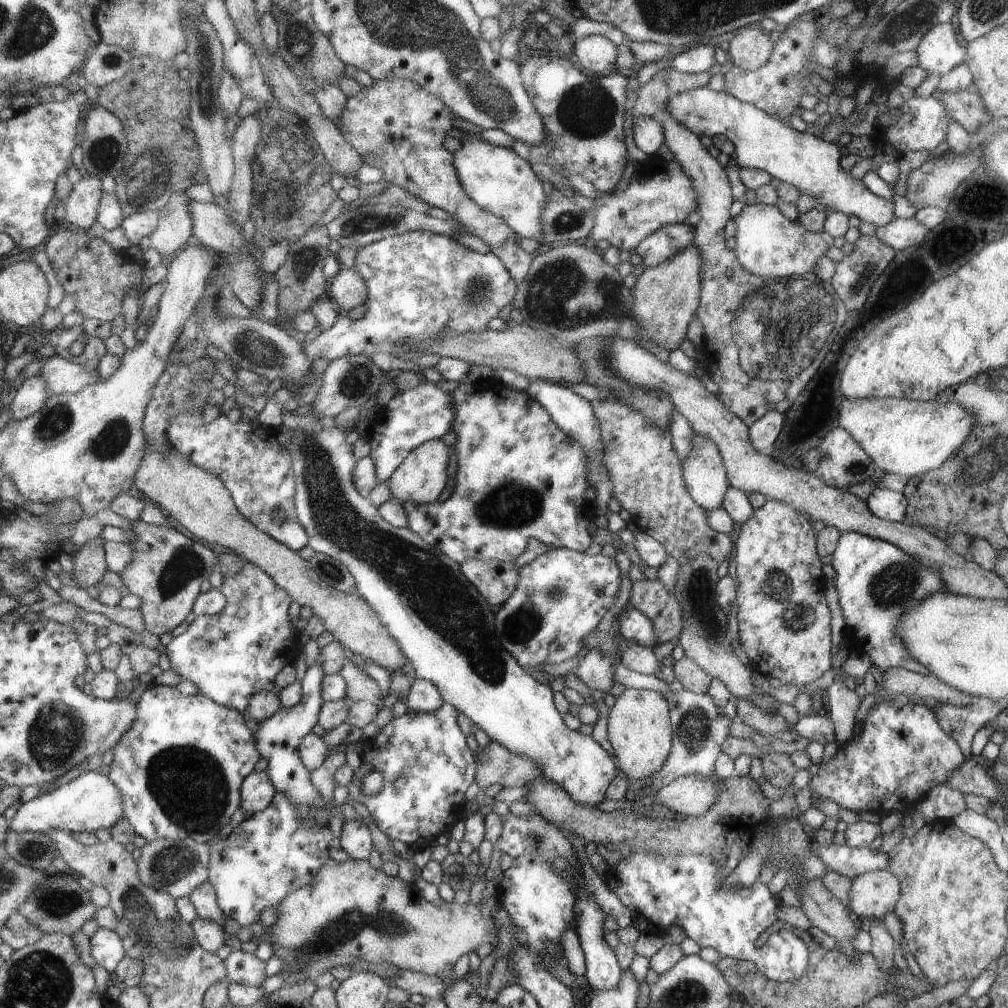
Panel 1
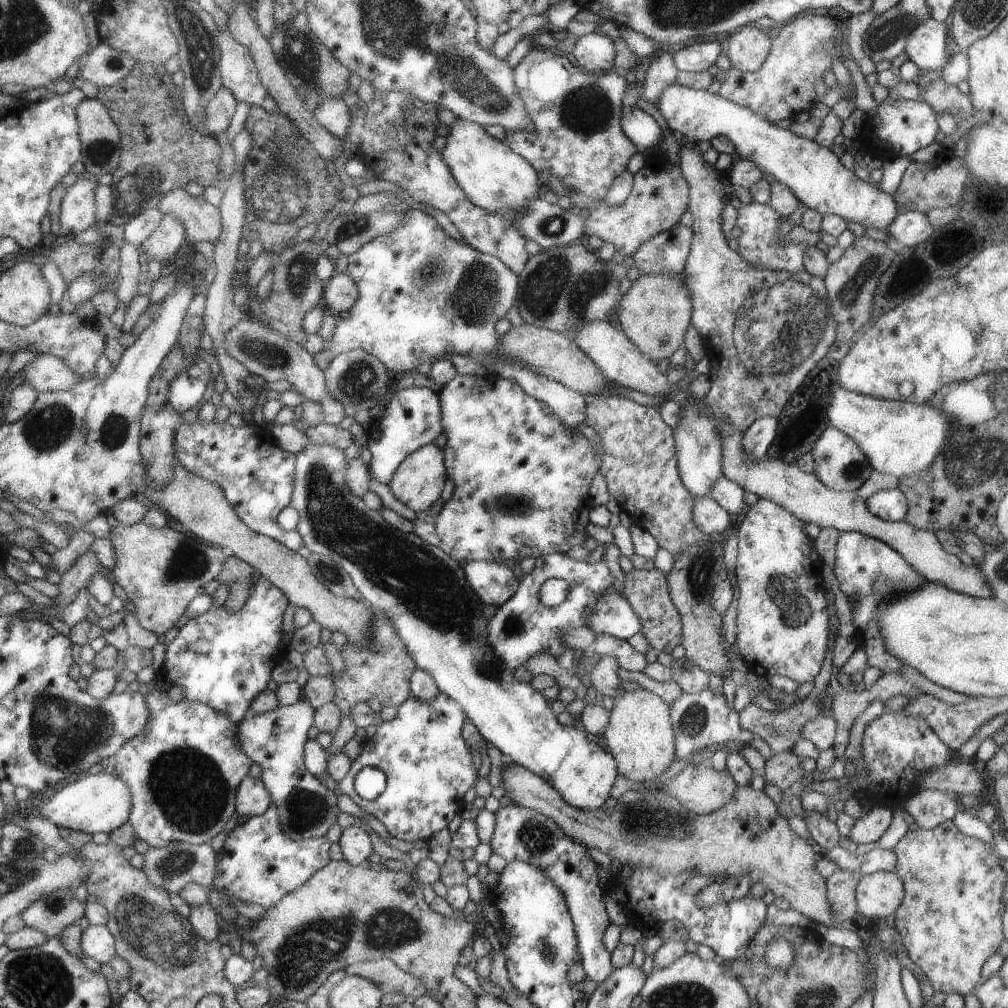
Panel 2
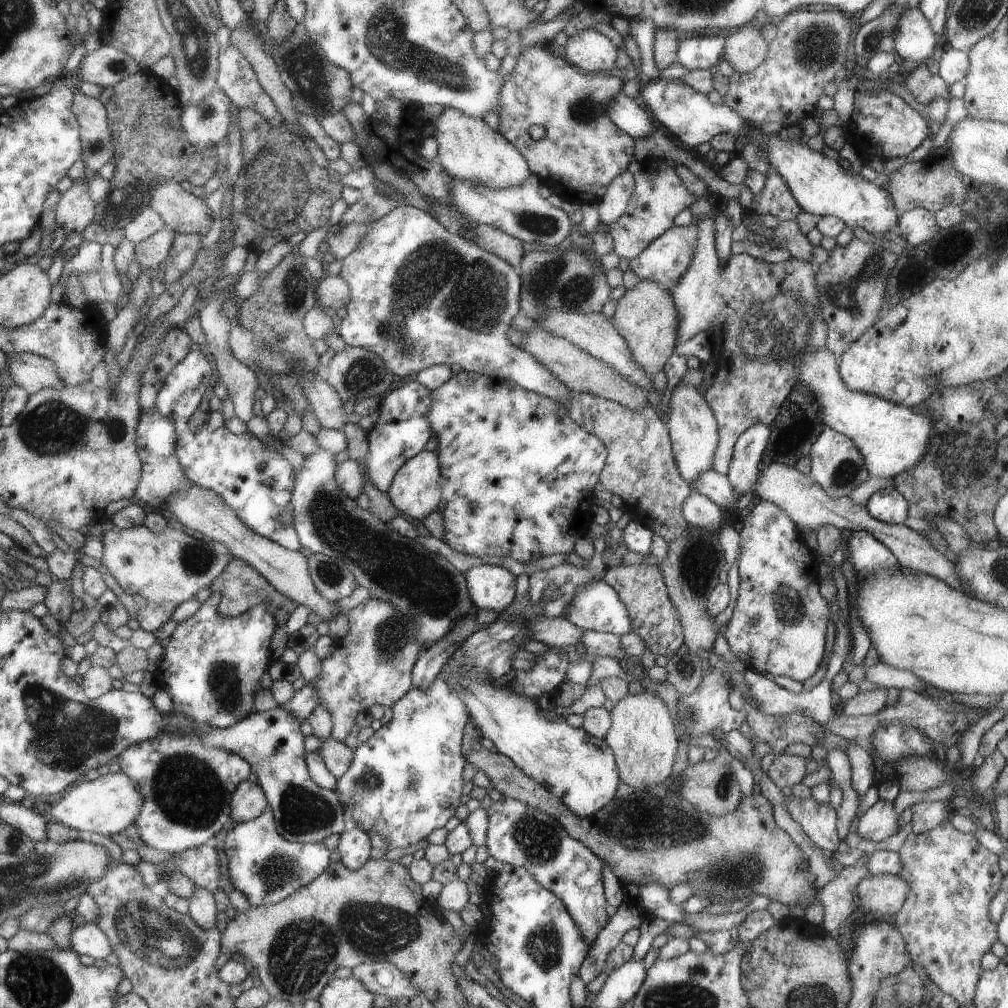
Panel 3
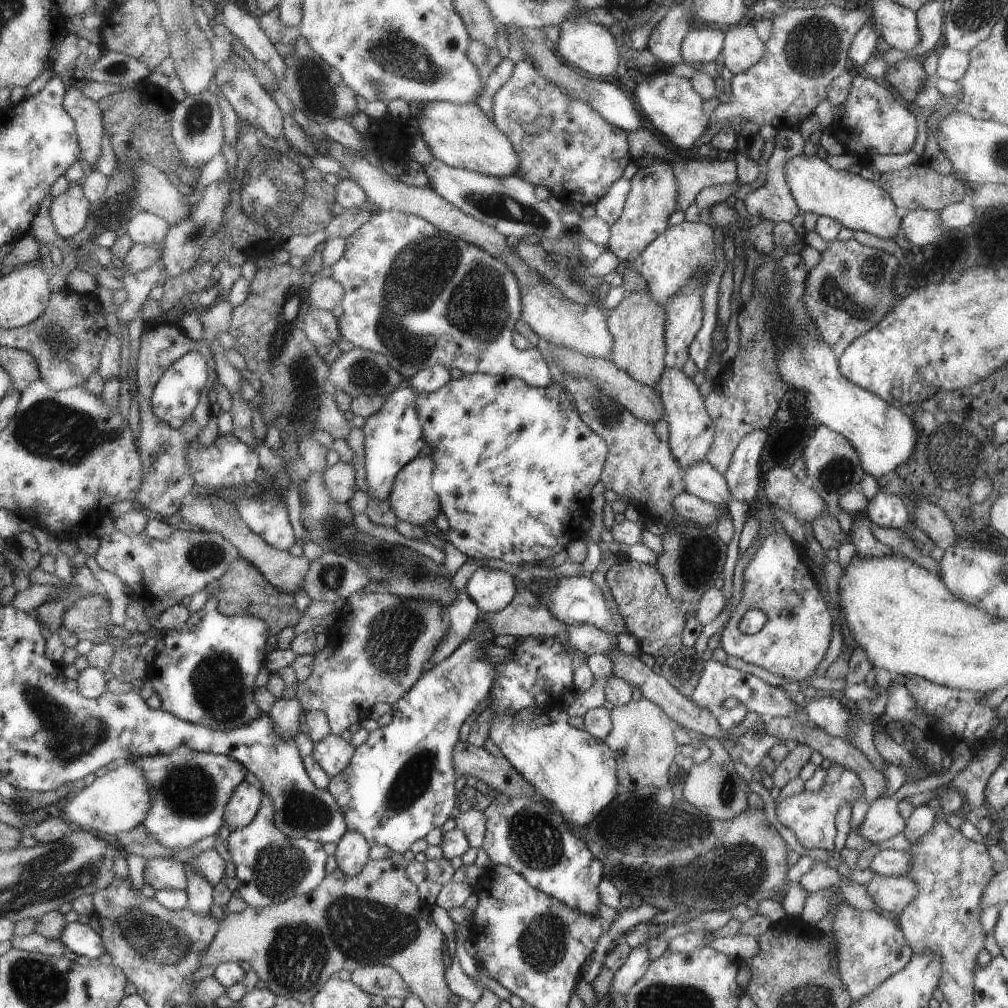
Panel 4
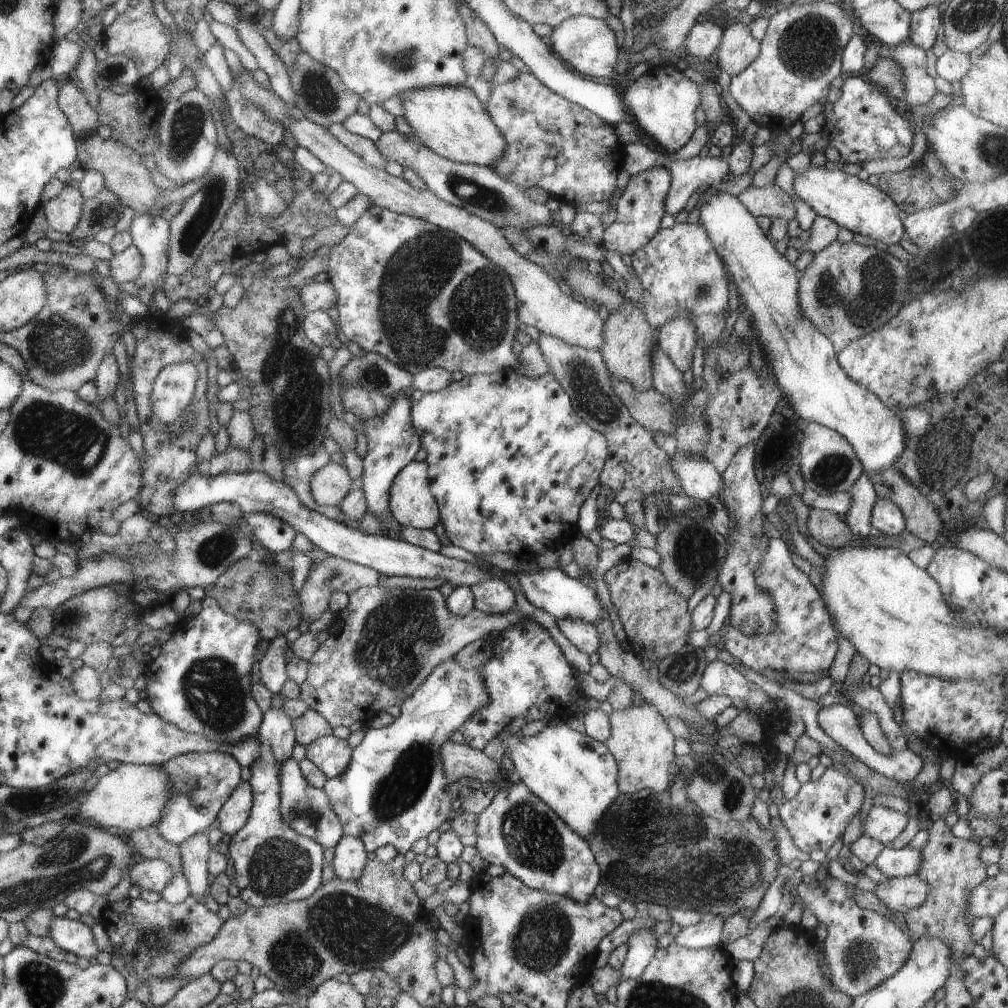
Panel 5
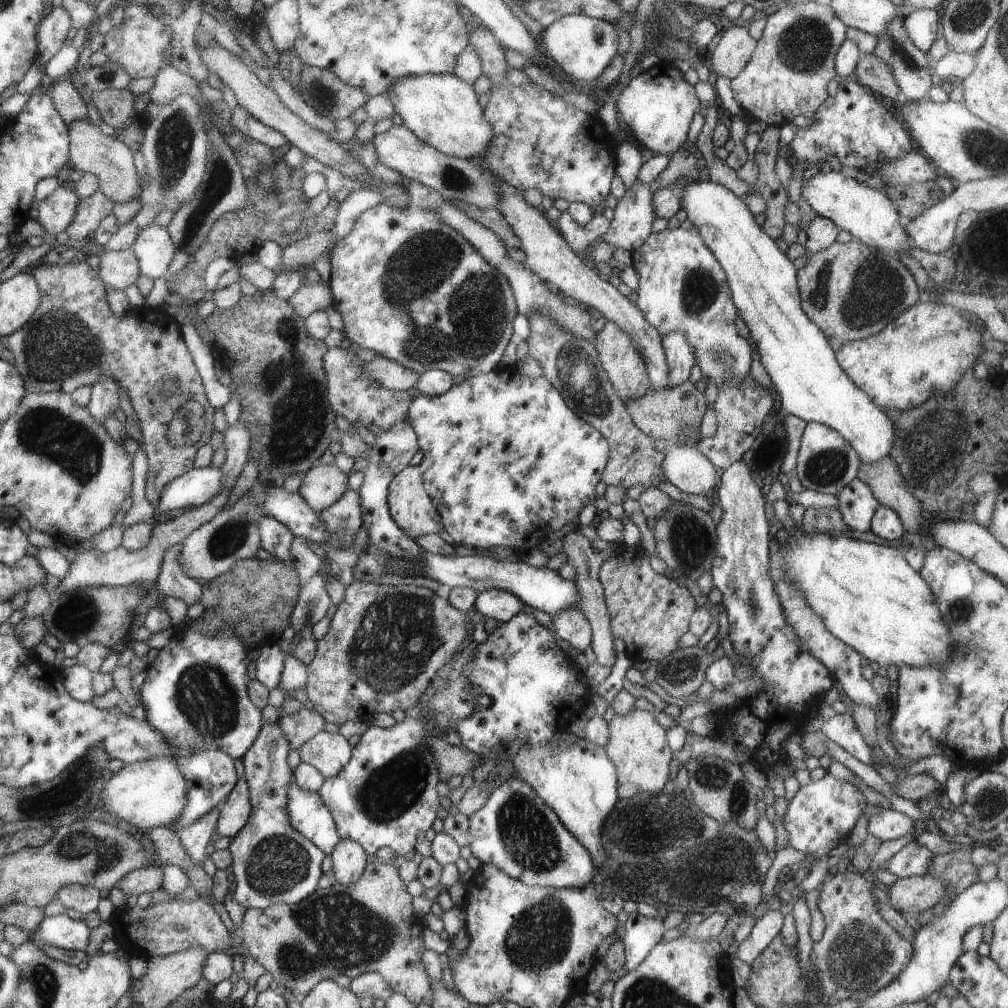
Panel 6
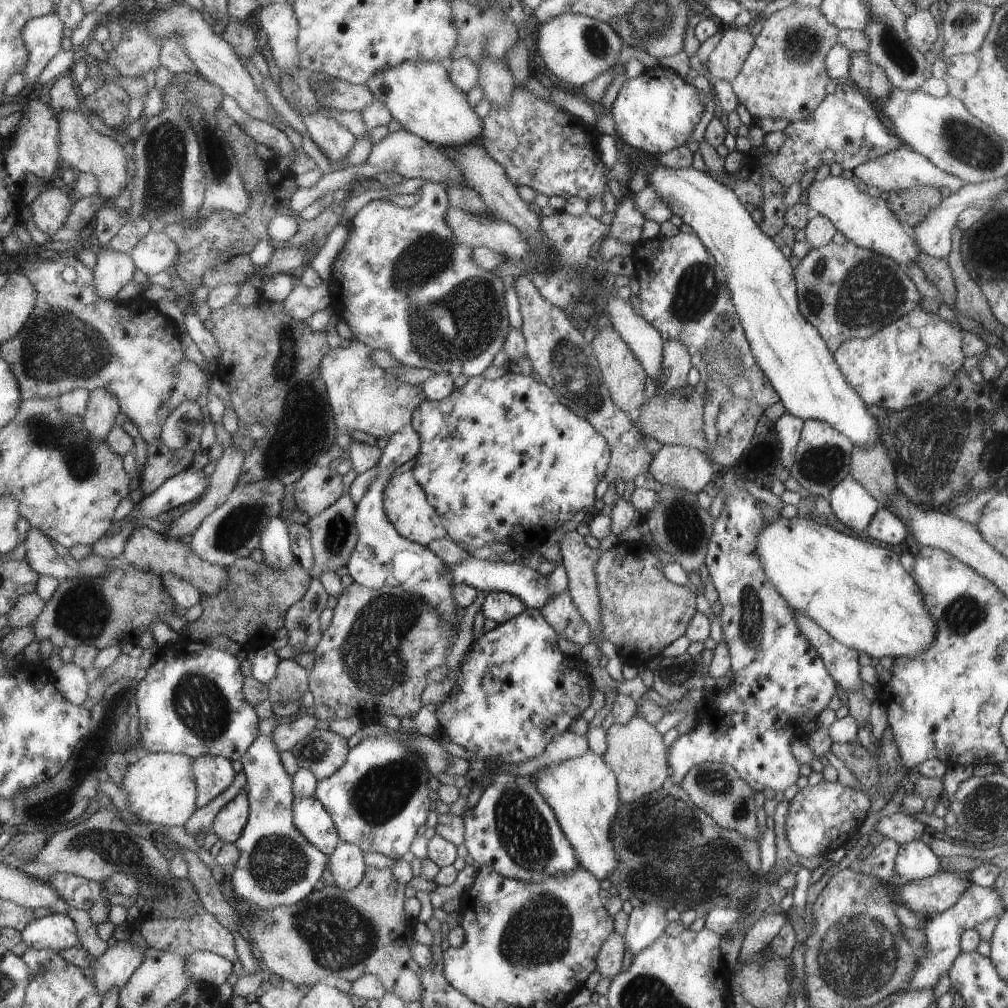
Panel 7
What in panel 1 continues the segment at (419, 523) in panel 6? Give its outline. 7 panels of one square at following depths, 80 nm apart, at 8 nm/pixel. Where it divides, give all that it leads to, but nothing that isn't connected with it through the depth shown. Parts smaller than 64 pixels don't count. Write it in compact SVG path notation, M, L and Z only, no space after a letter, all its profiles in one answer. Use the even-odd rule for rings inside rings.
M441 438L426 441L423 445L411 450L388 480L392 496L403 503L427 505L436 502L448 482L448 462L450 462L451 454L451 448L446 446Z

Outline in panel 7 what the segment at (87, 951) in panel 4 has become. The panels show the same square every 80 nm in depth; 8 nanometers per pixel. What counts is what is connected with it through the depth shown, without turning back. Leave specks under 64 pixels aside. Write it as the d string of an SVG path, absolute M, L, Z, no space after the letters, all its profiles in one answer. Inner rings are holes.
M49 913L29 922L21 932L21 941L34 949L53 951L80 947L75 922L68 915Z

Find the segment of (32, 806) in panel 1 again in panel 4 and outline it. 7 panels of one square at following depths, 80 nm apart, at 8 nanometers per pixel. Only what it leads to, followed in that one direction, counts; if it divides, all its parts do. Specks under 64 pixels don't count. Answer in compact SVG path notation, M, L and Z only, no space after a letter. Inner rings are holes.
M132 761L123 762L116 770L108 771L101 778L96 778L79 794L66 798L60 807L63 811L62 816L72 825L113 839L119 833L143 825L148 810L151 810L151 788L147 776L139 767L132 766Z

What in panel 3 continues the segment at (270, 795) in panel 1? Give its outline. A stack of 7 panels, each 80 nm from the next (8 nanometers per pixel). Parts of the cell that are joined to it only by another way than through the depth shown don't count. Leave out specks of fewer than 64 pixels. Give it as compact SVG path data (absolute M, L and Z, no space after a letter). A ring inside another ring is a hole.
M244 780L240 782L234 797L231 799L231 819L237 825L249 822L254 818L259 818L269 806L263 788L258 783L254 784L250 780Z

